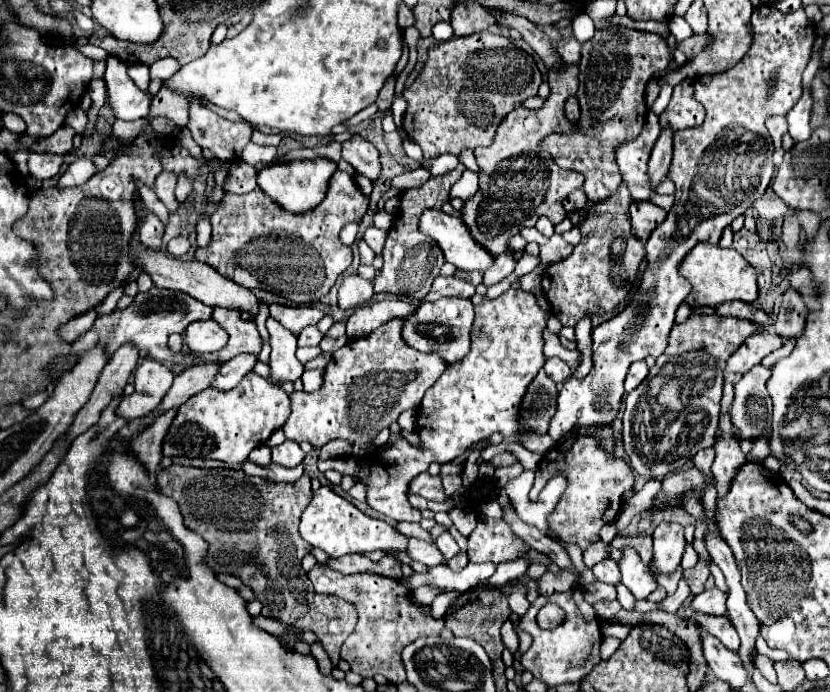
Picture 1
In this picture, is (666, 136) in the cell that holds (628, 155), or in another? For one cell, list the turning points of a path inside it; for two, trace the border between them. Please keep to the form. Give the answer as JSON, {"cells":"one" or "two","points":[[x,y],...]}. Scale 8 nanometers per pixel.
{"cells":"two","points":[[654,191],[650,185],[650,176],[647,168],[654,143],[660,136],[662,126]]}

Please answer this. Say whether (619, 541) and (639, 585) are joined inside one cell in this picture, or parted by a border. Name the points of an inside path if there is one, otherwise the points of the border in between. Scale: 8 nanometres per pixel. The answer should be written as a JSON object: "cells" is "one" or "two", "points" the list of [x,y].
{"cells":"two","points":[[622,550],[626,547],[635,548],[635,550],[638,552],[638,555],[643,559],[643,562],[650,567]]}

